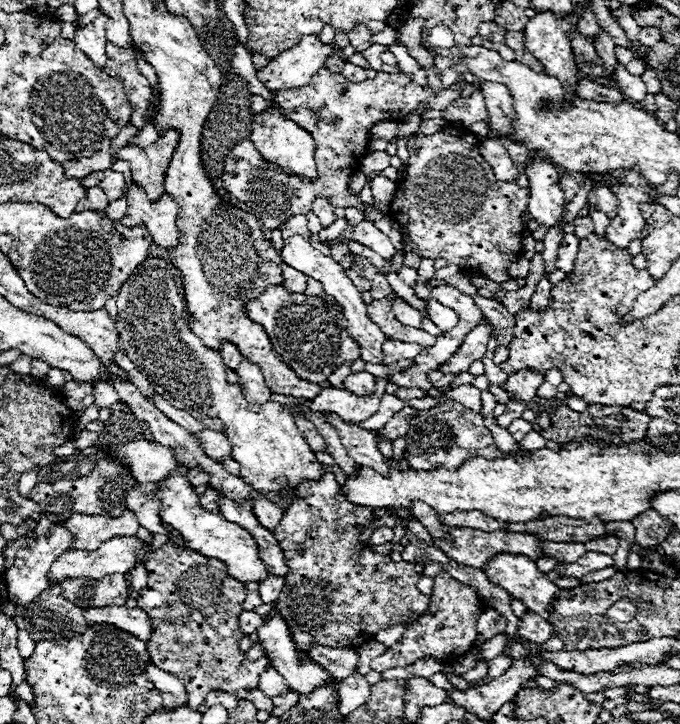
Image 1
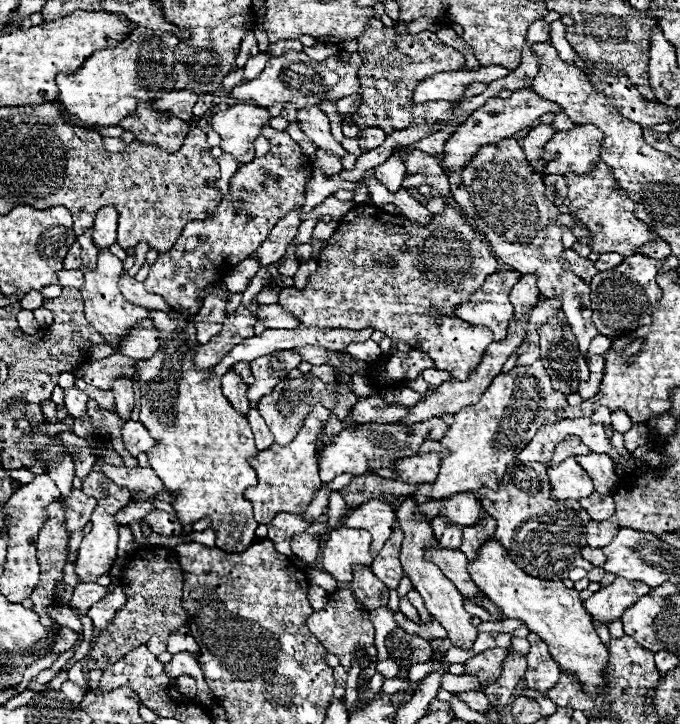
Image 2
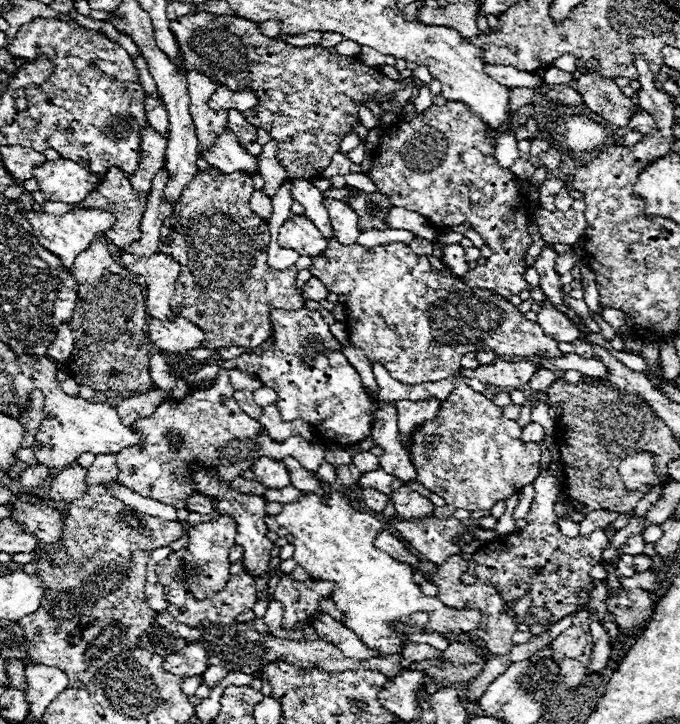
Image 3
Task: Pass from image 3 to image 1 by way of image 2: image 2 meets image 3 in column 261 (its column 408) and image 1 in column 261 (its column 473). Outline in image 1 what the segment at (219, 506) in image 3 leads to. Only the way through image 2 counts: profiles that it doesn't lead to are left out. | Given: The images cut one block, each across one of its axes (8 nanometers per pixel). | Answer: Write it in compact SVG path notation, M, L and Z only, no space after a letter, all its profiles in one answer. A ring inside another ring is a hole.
M270 614L266 616L268 620L256 630L258 640L270 664L274 664L274 668L282 672L282 676L286 676L286 682L290 684L292 690L302 694L332 680L332 674L326 672L314 660L298 658L296 646L290 638L288 626L282 616L270 616Z

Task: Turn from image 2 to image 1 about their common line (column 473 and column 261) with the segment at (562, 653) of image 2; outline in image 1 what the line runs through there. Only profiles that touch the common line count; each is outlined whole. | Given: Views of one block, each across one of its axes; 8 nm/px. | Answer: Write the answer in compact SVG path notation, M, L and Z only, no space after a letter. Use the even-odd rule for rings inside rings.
M172 474L166 480L156 482L158 490L154 492L154 496L158 496L158 500L162 500L162 508L160 508L160 520L166 526L172 526L184 540L186 548L192 548L196 552L202 552L204 556L210 558L218 558L228 566L230 576L234 576L240 582L250 582L256 580L260 582L262 578L266 578L266 566L258 556L258 544L256 540L238 524L228 522L220 510L204 510L198 502L198 494L194 492L194 488L190 486L188 478L182 474Z

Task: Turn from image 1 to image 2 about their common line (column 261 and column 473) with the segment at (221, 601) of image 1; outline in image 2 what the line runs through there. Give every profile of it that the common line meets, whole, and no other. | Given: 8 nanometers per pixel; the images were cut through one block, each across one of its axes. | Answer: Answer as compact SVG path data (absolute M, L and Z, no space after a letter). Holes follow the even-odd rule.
M504 648L484 650L482 654L474 656L468 666L464 666L464 674L476 674L478 680L484 686L492 684L492 682L496 682L500 678L502 664L504 664L506 656L508 656L508 650L504 650Z

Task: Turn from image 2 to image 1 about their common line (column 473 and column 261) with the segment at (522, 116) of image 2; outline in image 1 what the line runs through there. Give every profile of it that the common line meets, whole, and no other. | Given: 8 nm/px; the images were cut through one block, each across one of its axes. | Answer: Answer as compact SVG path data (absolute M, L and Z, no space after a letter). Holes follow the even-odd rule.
M274 108L270 112L262 112L262 114L254 116L250 140L258 148L260 156L266 162L276 164L282 172L286 172L290 176L304 176L310 182L316 180L316 162L314 162L314 150L316 148L314 148L312 134L308 130L300 128L290 118L284 118L282 114L278 114Z

